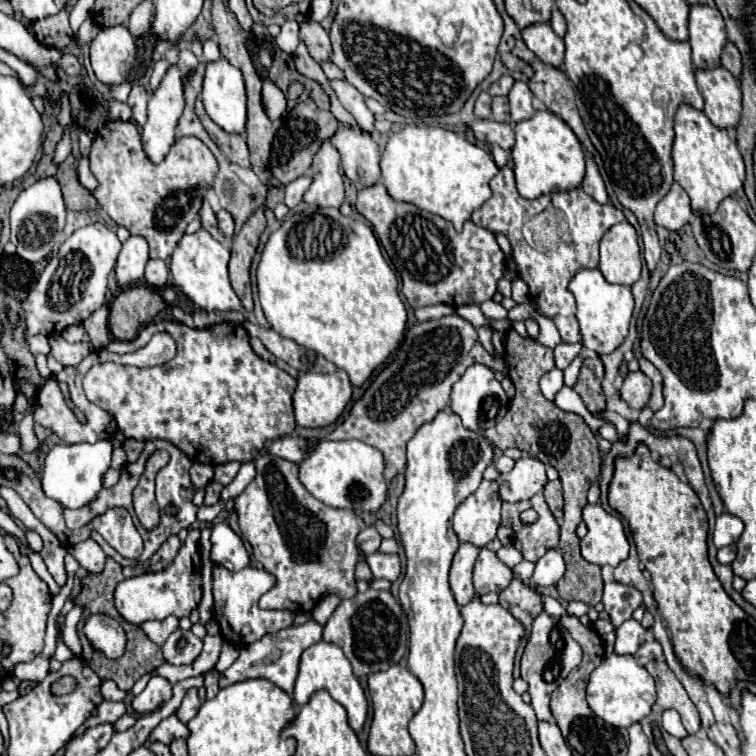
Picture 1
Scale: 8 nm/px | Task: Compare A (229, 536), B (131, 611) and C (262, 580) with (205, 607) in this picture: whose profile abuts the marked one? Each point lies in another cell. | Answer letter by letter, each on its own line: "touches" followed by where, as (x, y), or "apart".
A: touches (211, 545)
B: touches (200, 568)
C: touches (212, 591)

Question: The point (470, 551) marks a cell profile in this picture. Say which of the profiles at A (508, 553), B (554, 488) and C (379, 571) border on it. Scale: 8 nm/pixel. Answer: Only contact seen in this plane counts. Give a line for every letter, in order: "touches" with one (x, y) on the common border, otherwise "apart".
A: apart
B: apart
C: apart

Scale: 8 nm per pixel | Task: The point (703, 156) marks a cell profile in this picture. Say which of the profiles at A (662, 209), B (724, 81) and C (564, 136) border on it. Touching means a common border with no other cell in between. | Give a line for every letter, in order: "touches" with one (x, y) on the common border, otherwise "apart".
A: touches (687, 195)
B: touches (716, 125)
C: apart

